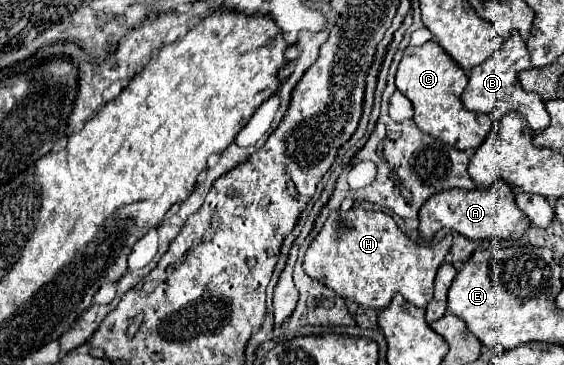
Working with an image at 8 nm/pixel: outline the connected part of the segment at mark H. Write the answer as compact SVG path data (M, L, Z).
M351 208L347 212L337 210L329 214L323 230L317 234L317 238L311 242L311 246L305 252L303 268L311 278L323 282L327 288L337 292L341 298L353 300L355 304L365 306L365 308L385 310L391 304L395 294L403 294L409 304L417 308L425 308L425 304L431 302L433 298L433 280L449 248L451 248L451 234L447 234L445 238L441 238L439 242L431 246L421 246L413 242L411 238L407 238L389 214L371 212L363 208Z

